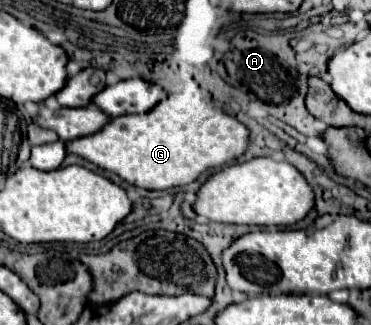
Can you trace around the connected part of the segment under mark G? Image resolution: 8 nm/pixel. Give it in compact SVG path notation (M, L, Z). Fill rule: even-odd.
M170 94L150 112L116 116L96 134L66 142L66 152L76 154L106 172L118 174L138 188L168 190L172 186L190 184L208 168L220 171L228 160L246 150L248 128L244 124L238 122L238 130L222 130L226 126L234 128L234 120L236 118L196 96ZM214 166L219 166L219 170Z

